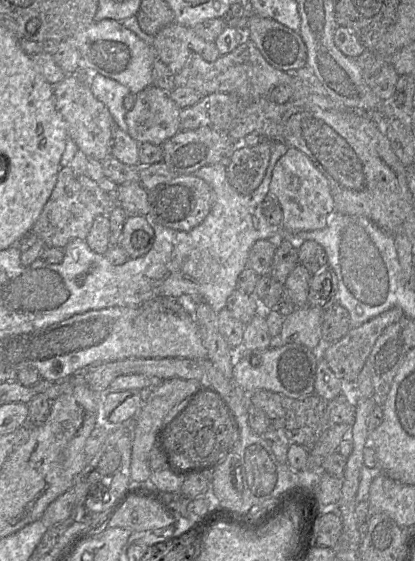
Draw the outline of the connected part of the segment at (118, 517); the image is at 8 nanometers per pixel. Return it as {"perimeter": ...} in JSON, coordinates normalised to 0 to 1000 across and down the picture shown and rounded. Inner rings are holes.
{"perimeter":[[[313,884],[275,914],[258,932],[258,939],[287,939],[318,948],[349,948],[412,936],[412,925],[373,893]]]}

